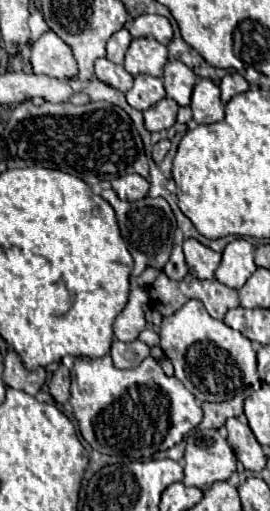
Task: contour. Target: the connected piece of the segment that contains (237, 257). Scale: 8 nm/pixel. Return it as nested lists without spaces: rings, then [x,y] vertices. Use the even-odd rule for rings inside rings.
[[[244,238],[230,242],[222,252],[222,262],[216,270],[216,280],[230,288],[242,288],[254,274],[254,246]]]

